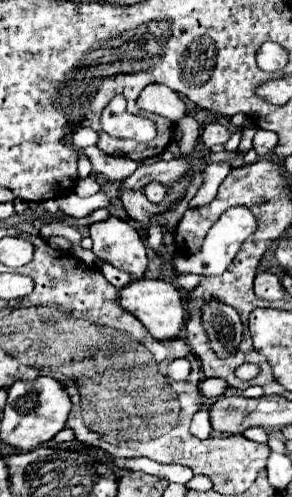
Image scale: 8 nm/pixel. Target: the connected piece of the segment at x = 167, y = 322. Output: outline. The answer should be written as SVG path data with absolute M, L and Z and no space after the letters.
M138 279L132 281L128 287L124 287L120 291L120 305L130 311L146 329L152 337L160 339L160 341L168 341L168 339L176 339L180 335L180 329L184 327L184 303L180 297L180 291L162 281L162 279Z

